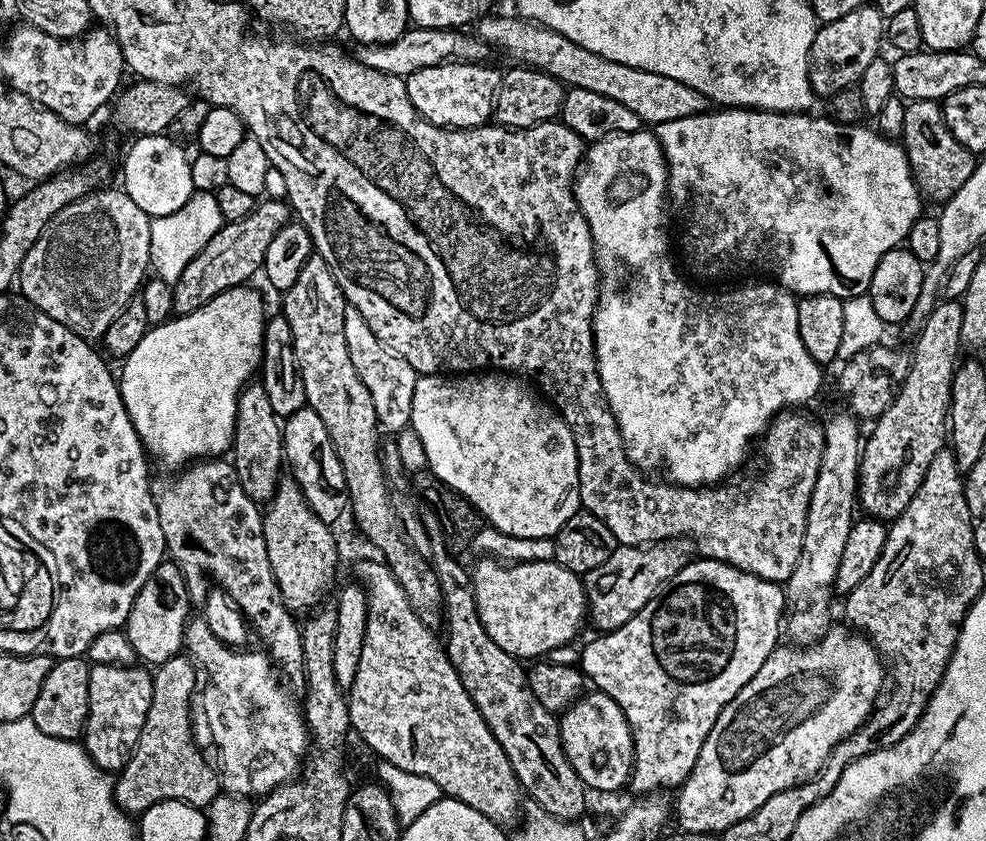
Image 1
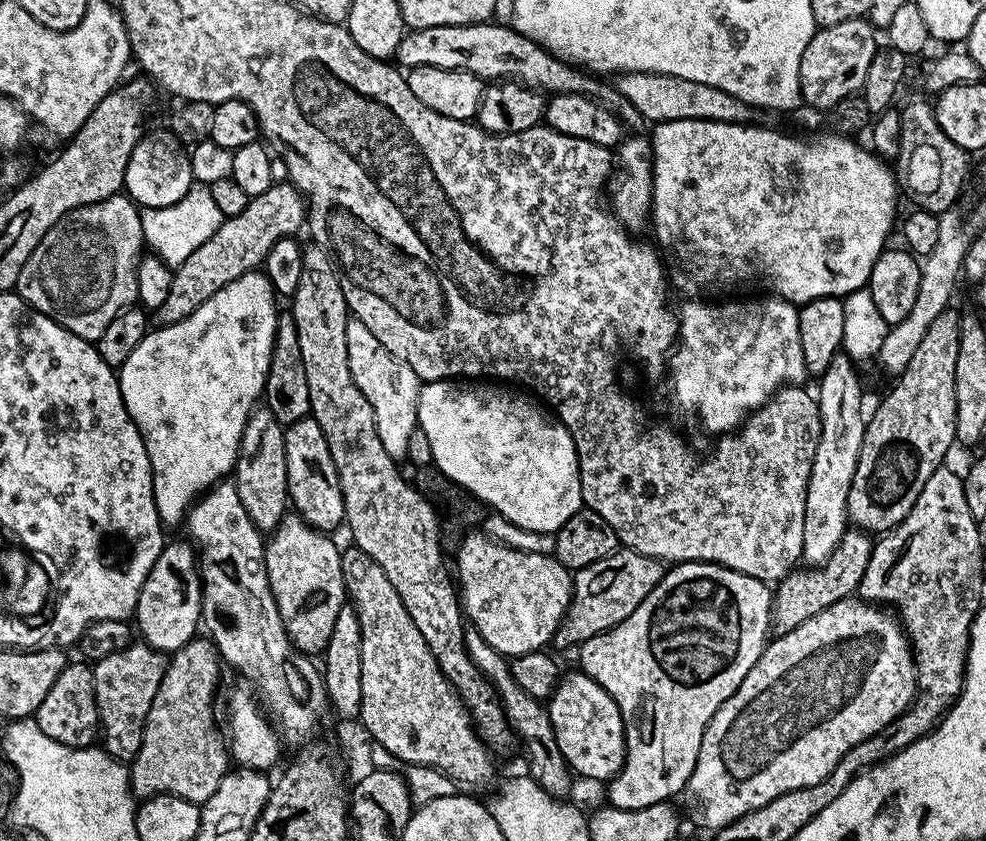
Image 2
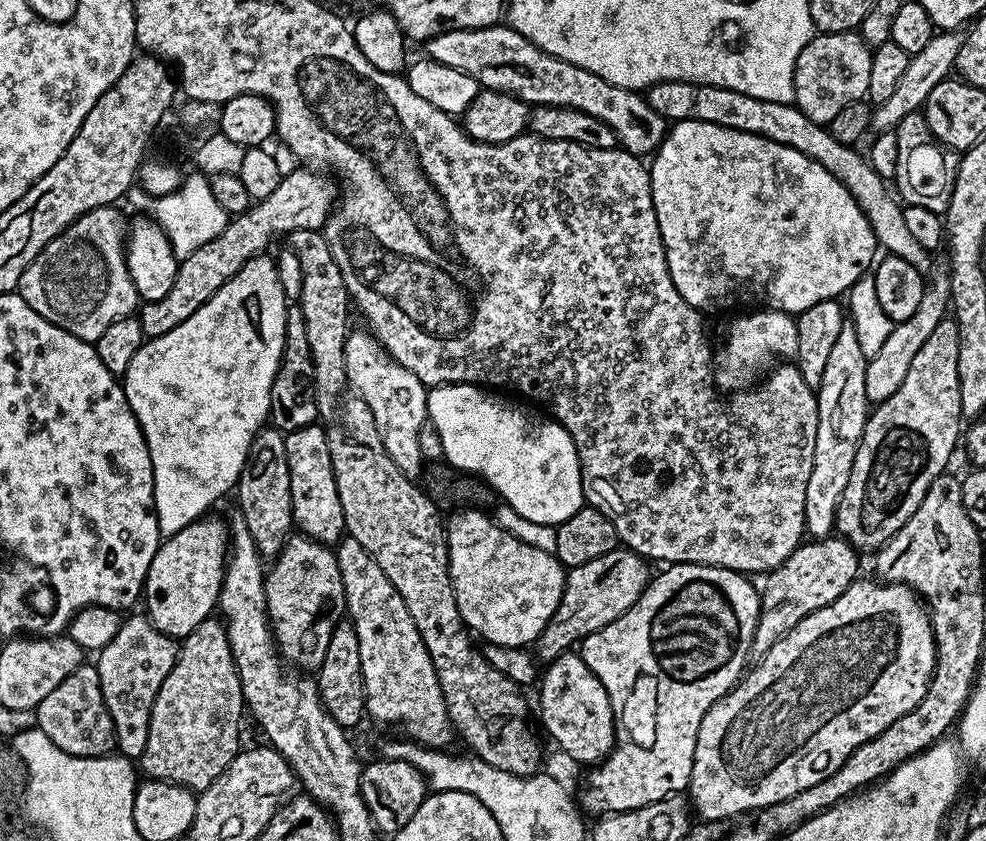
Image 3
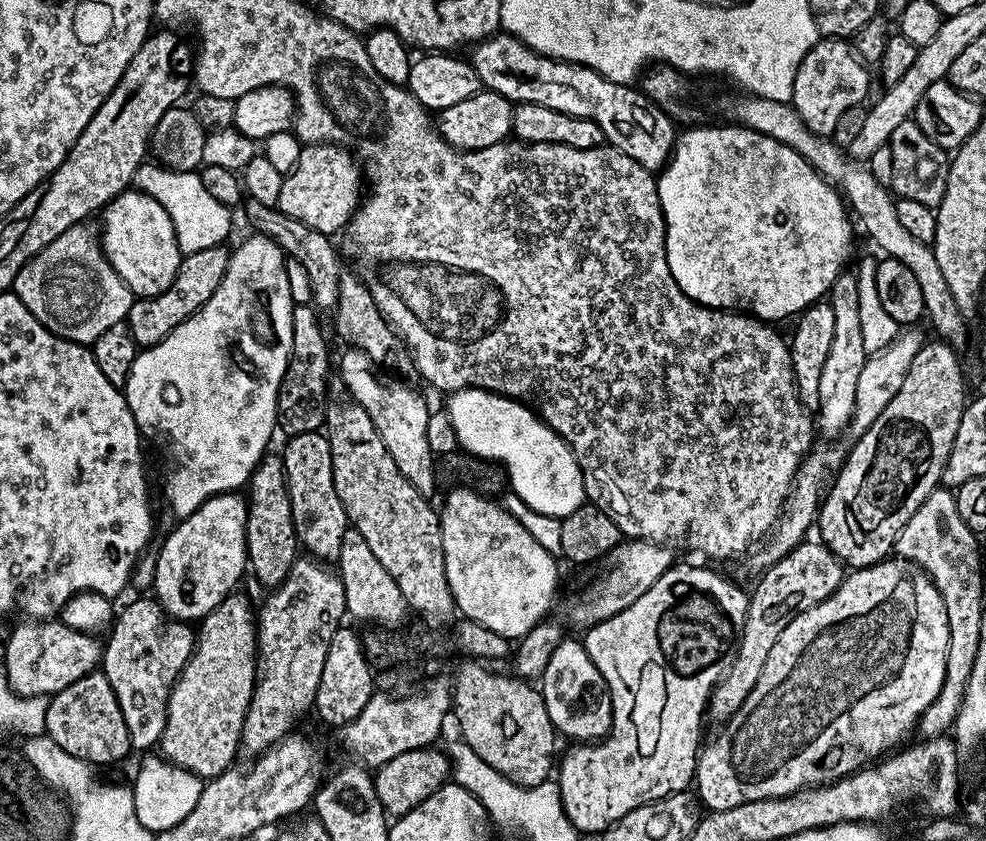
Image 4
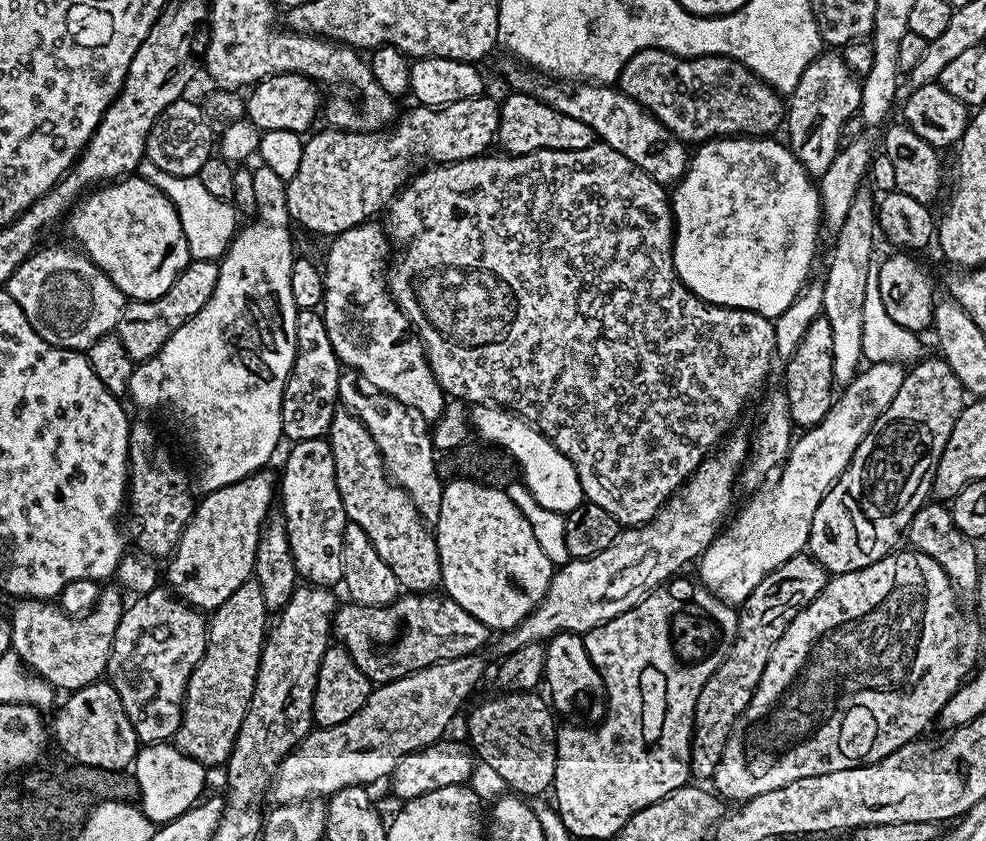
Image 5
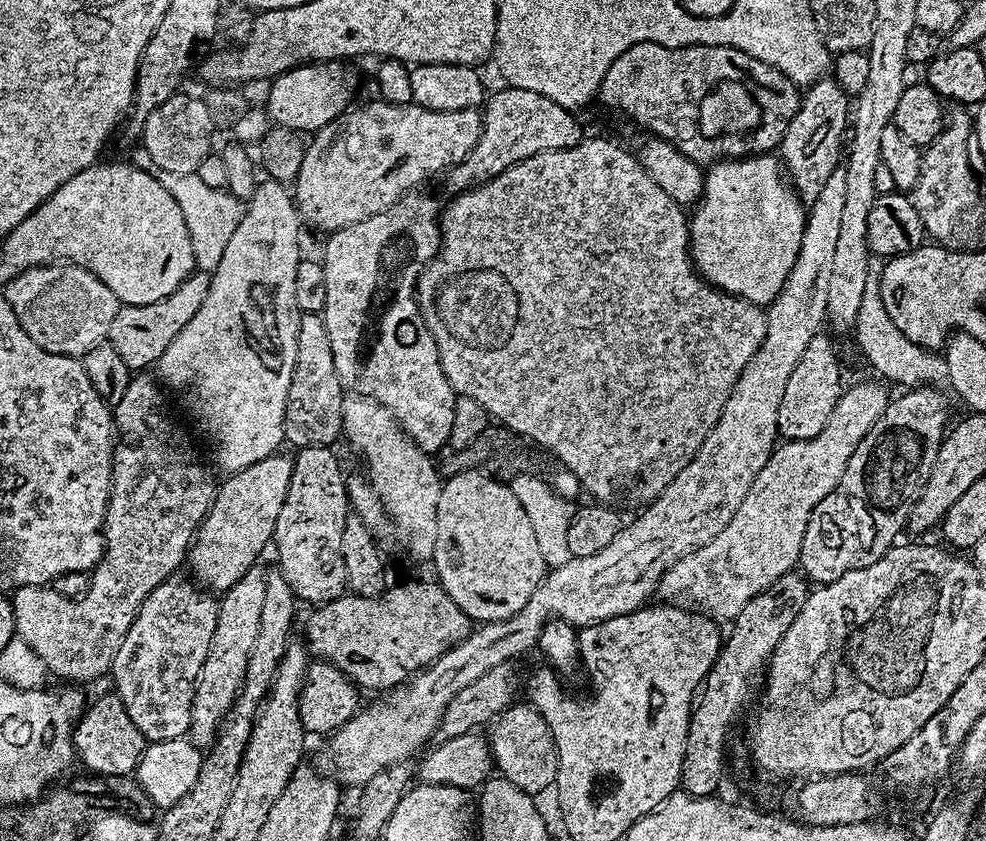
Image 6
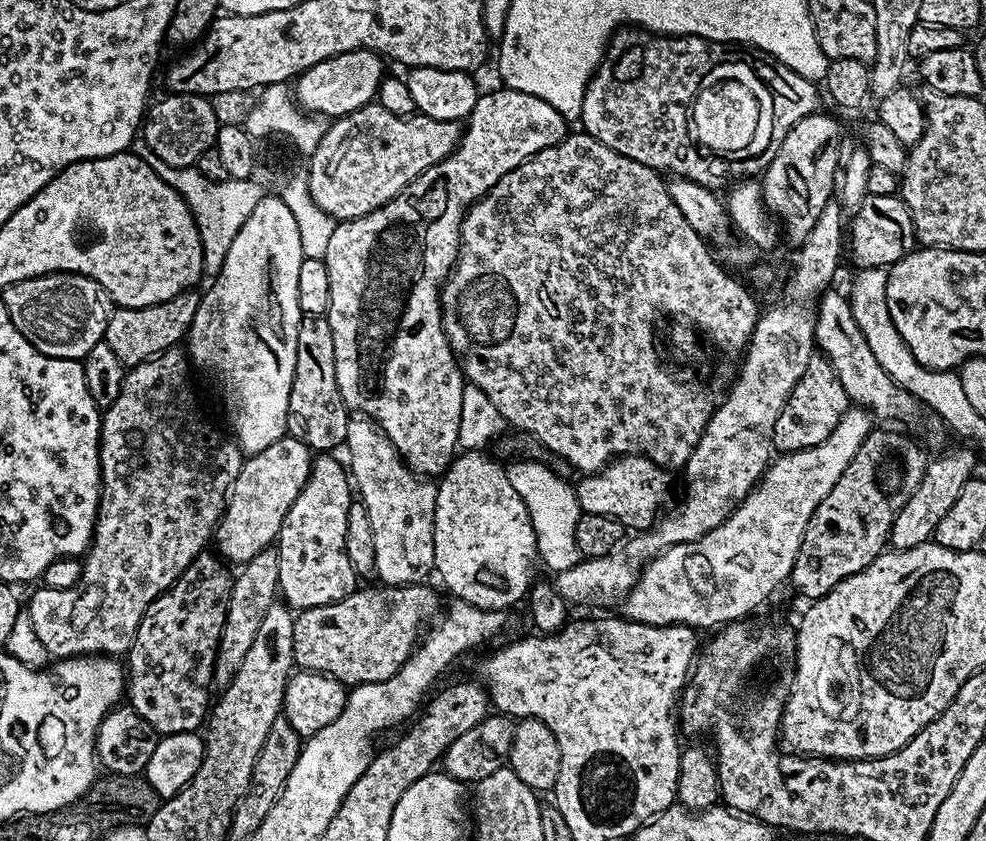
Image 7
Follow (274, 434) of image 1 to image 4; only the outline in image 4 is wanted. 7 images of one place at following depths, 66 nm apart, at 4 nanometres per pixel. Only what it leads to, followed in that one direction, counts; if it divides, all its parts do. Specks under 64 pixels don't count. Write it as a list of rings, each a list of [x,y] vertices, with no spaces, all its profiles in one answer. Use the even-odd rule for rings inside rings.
[[[265,454],[260,459],[260,465],[252,471],[252,478],[246,485],[246,503],[248,505],[248,517],[246,518],[246,550],[248,551],[248,568],[256,575],[260,584],[265,584],[265,589],[277,588],[282,582],[286,582],[286,574],[294,566],[298,558],[298,541],[294,530],[294,518],[292,517],[292,503],[288,497],[288,477],[284,471],[284,462],[279,455]]]

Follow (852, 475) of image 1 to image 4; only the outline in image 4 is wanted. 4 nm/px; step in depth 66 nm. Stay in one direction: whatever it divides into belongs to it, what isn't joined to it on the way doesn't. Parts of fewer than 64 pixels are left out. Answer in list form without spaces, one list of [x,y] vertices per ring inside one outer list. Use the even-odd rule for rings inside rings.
[[[845,270],[832,283],[826,302],[834,310],[834,338],[830,342],[830,358],[822,366],[822,379],[818,385],[820,402],[818,413],[818,432],[832,436],[849,427],[854,414],[854,394],[858,391],[858,377],[862,375],[862,366],[869,353],[862,346],[862,322],[858,315],[858,282],[856,272]]]

